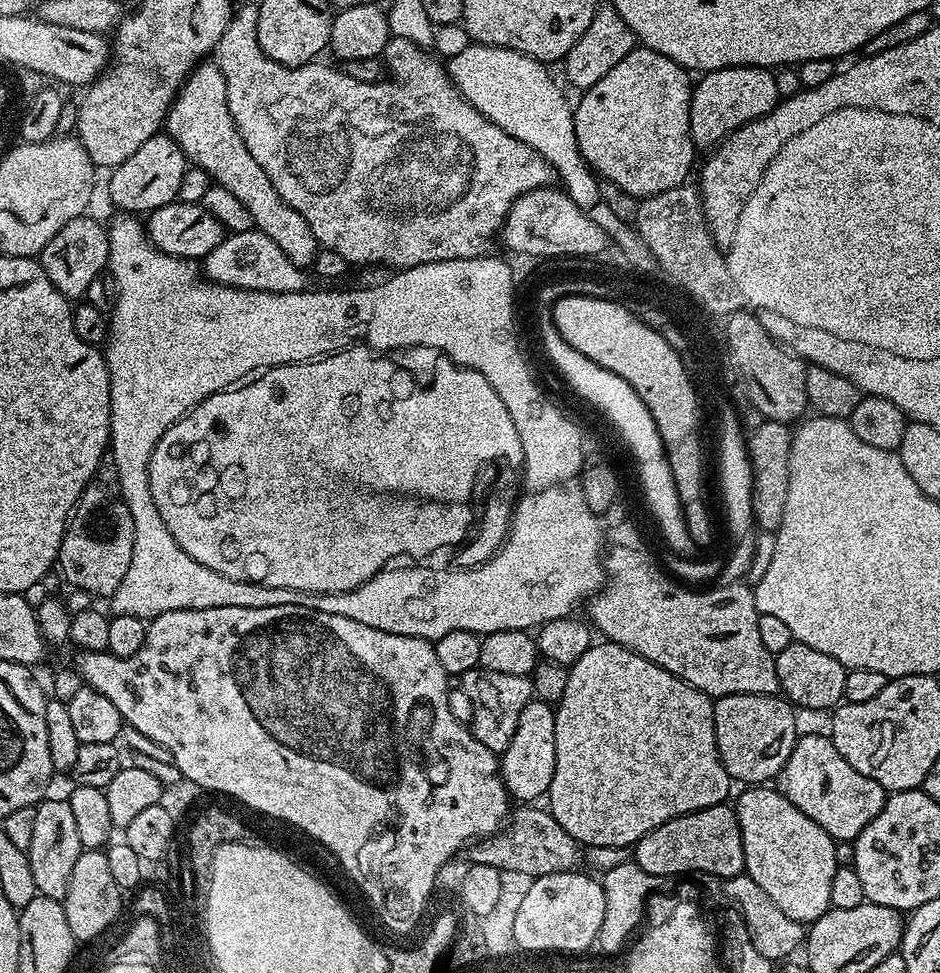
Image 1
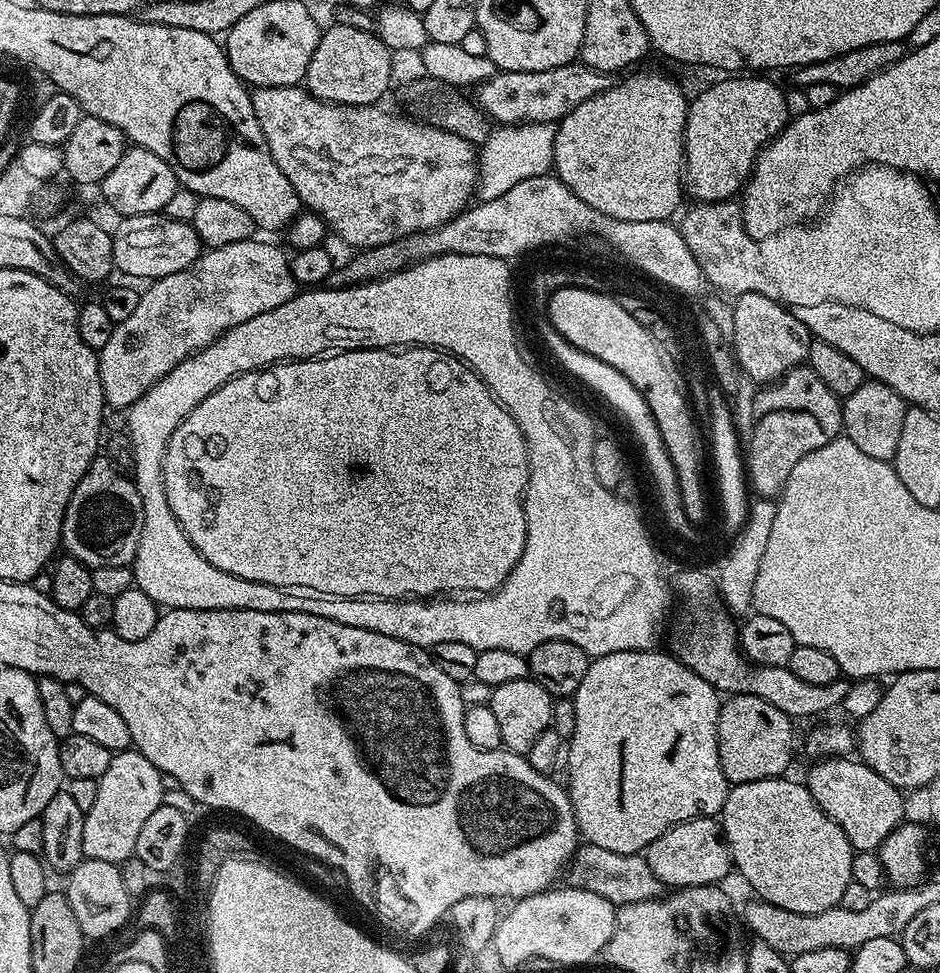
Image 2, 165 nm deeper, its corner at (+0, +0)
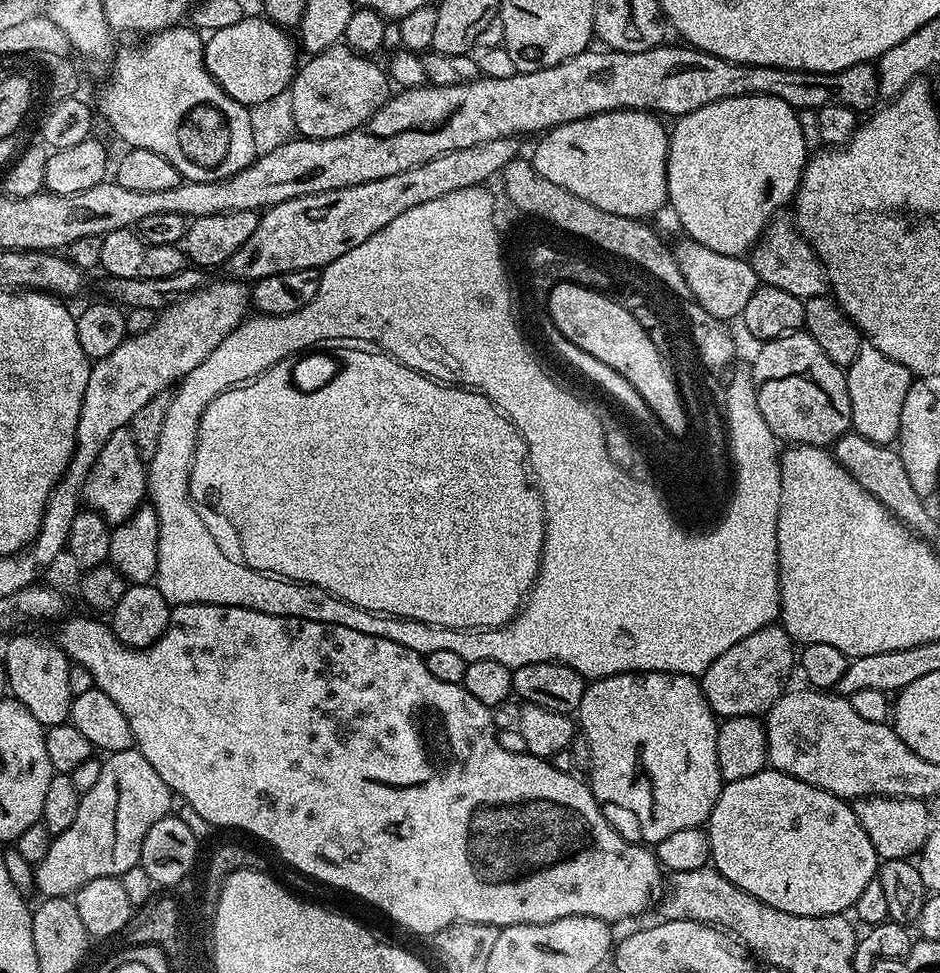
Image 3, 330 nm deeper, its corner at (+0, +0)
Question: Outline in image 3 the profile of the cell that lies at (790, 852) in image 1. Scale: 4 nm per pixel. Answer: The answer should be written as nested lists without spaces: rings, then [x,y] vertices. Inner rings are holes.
[[[765,770],[758,774],[750,774],[750,778],[727,781],[718,794],[718,802],[714,802],[714,810],[708,815],[706,831],[711,867],[716,868],[730,882],[734,882],[734,886],[746,890],[746,894],[754,894],[754,898],[766,902],[766,906],[774,906],[774,910],[786,910],[786,914],[839,916],[847,913],[855,905],[858,894],[862,894],[864,887],[870,886],[870,882],[877,879],[878,857],[874,850],[874,842],[870,842],[870,834],[862,830],[862,822],[858,822],[855,807],[849,801],[841,800],[840,797],[818,786],[810,786],[798,778],[790,778],[790,774]]]

